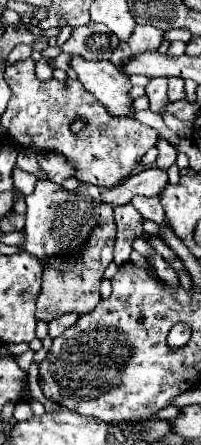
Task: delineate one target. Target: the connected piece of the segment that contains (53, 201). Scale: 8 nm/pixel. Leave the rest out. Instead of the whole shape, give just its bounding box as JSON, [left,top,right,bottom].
[19,181,101,265]

